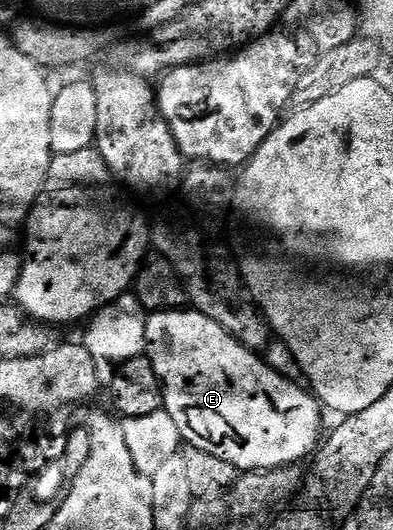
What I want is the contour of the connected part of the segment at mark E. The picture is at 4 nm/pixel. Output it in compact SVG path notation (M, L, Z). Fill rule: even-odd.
M184 308L182 310L157 310L146 315L145 340L147 347L145 356L153 364L153 372L157 372L160 382L163 384L163 409L173 418L177 424L182 441L189 446L201 448L201 452L209 452L209 456L221 456L229 460L236 470L240 472L266 472L268 470L281 470L285 466L295 466L299 464L306 454L314 455L320 445L323 434L323 414L324 407L310 389L304 388L300 383L291 382L285 376L277 373L273 367L256 351L248 350L242 342L225 329L221 324L217 324L208 315L203 315L197 309Z

